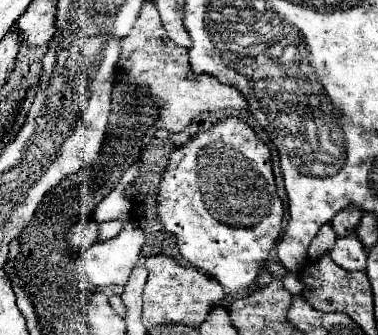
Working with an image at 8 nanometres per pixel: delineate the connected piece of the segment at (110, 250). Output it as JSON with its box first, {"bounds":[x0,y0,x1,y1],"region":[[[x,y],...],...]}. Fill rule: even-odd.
{"bounds":[85,221,145,285],"region":[[[129,221],[119,235],[95,243],[85,251],[85,273],[95,285],[125,283],[131,269],[141,263],[141,247],[145,235],[135,221]]]}

